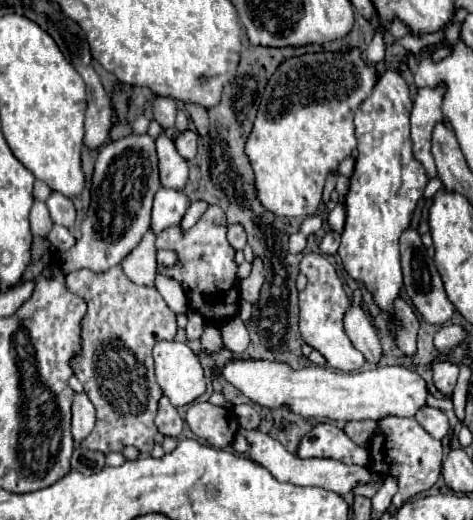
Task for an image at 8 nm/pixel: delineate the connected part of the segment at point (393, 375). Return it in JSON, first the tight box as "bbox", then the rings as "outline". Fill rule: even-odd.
{"bbox":[222,359,428,421],"outline":[[[248,359],[228,363],[222,375],[248,399],[262,407],[274,409],[286,403],[302,417],[326,417],[334,421],[378,421],[388,415],[414,417],[428,399],[426,381],[422,375],[402,365],[386,365],[360,373],[336,373],[318,365],[314,365],[314,369],[290,369],[284,363]]]}

